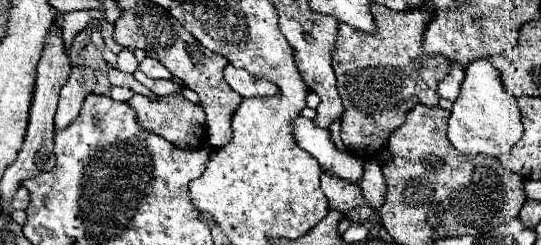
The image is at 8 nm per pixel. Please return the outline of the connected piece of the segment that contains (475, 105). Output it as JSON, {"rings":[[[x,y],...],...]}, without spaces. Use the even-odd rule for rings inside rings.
{"rings":[[[488,57],[474,59],[466,67],[466,77],[460,87],[460,95],[452,107],[448,137],[450,137],[450,143],[462,153],[482,153],[492,157],[504,155],[522,137],[518,103],[504,89],[500,71],[490,63]]]}

